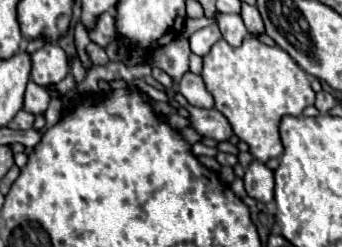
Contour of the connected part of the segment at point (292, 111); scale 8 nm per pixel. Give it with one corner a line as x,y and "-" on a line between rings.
244,38
238,48
226,40
218,40
204,56
202,78
220,110
232,124
234,134
250,146
250,152
260,162
278,158
282,142
278,124
282,116
300,116
306,106
314,104
314,90
306,72
278,46
266,46
258,38

